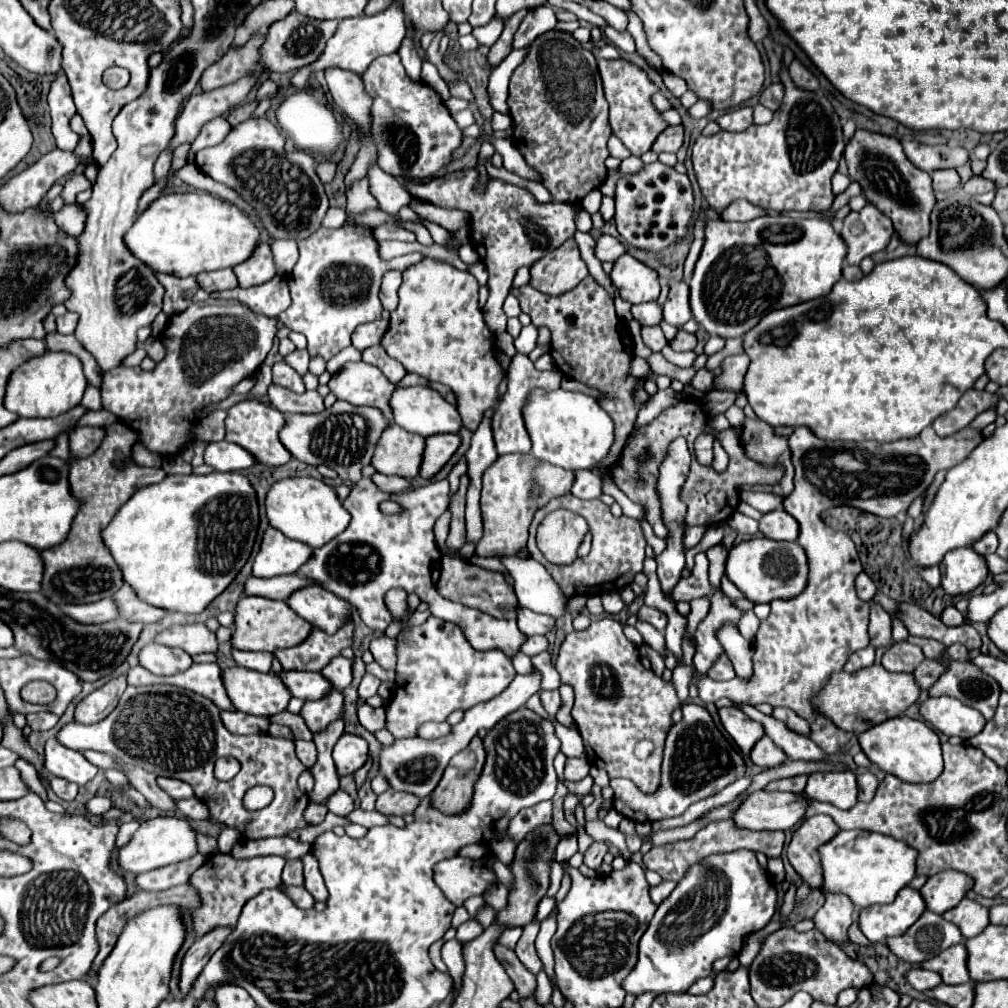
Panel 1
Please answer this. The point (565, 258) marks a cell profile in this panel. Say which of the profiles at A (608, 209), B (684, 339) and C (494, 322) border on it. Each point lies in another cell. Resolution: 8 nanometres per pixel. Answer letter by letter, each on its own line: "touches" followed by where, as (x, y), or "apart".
A: apart
B: apart
C: touches (551, 251)

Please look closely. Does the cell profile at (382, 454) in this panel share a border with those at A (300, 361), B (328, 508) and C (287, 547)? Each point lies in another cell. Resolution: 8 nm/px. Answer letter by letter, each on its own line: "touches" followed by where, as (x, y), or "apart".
A: apart
B: apart
C: apart

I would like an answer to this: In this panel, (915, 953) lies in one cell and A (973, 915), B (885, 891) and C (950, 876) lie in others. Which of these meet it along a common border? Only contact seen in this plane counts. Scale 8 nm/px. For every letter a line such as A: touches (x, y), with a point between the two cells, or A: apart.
A: touches (955, 925)
B: apart
C: touches (934, 911)

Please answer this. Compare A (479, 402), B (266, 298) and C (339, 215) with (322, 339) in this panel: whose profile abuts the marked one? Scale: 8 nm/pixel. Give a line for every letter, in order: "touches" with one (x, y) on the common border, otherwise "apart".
A: touches (413, 264)
B: touches (288, 296)
C: touches (333, 228)

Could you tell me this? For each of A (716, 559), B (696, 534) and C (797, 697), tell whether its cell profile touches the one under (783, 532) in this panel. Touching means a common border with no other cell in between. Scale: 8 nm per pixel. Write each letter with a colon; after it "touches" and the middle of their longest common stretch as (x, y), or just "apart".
A: apart
B: apart
C: touches (795, 520)

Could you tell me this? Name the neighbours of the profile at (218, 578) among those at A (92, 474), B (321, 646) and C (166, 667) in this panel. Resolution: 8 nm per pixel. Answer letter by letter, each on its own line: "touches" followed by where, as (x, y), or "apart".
A: touches (111, 520)
B: apart
C: apart

